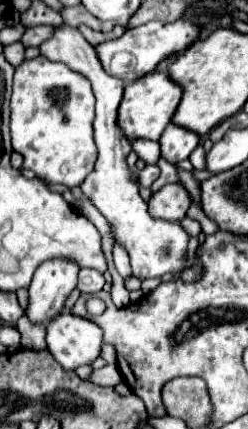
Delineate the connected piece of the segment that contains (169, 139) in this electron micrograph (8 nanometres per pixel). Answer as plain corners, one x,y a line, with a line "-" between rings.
169,123
159,139
161,155
169,163
179,163
193,153
193,149
199,145
199,141
201,141
201,137
195,135
195,131
187,131
185,127

